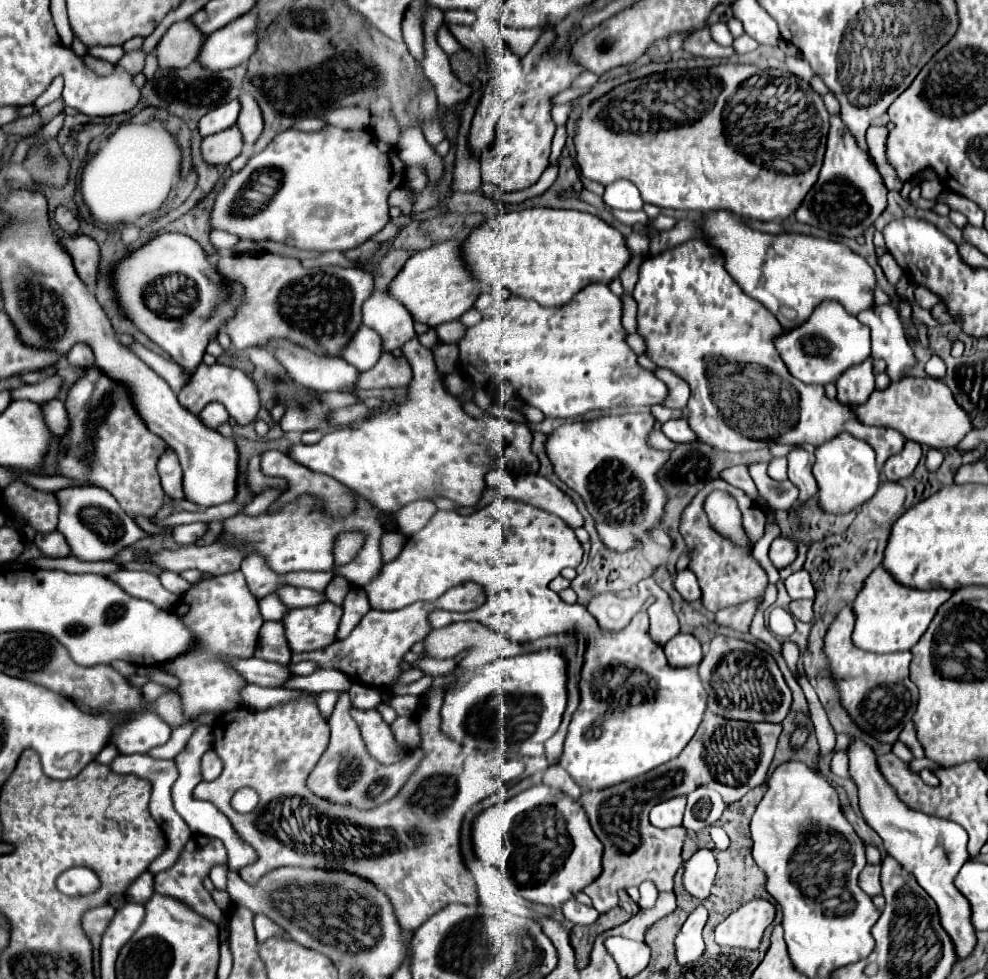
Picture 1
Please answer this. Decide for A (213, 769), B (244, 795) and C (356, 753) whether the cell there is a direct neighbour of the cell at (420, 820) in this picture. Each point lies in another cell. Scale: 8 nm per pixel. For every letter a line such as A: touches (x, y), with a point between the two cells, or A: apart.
A: touches (221, 767)
B: touches (249, 811)
C: touches (347, 803)

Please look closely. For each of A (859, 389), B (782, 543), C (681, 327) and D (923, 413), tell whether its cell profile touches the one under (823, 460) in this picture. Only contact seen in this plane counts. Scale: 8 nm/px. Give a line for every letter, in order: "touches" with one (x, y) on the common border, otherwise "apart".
A: apart
B: apart
C: touches (855, 437)
D: apart

